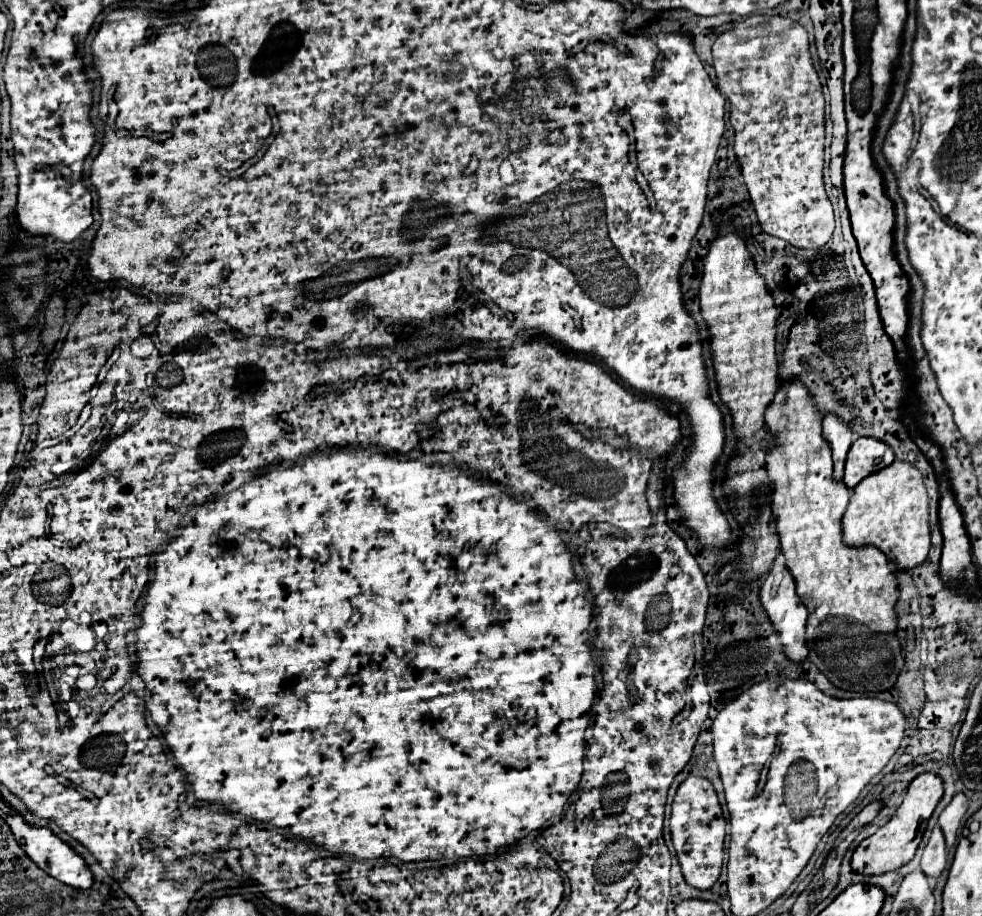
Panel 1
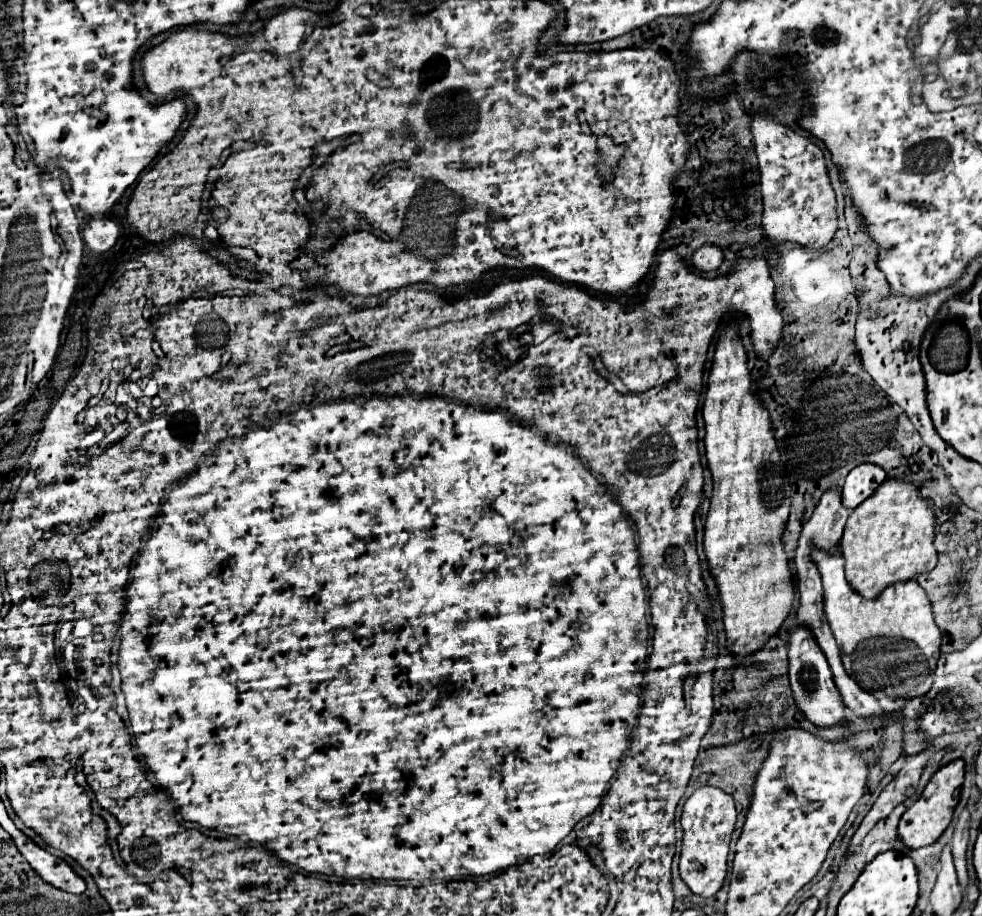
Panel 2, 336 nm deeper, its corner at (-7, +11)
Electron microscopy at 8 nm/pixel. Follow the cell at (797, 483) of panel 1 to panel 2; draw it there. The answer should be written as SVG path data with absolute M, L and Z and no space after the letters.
M812 546L810 556L812 556L812 560L818 566L820 576L822 576L826 620L828 620L832 634L834 634L844 656L850 656L856 650L858 642L862 642L866 638L874 638L874 636L890 636L890 638L912 640L922 650L922 654L926 658L940 656L942 632L934 624L930 600L928 600L924 588L916 582L916 578L896 582L896 584L884 588L876 598L866 600L844 578L844 556L842 556L840 548L834 548L834 552L826 552L826 550Z

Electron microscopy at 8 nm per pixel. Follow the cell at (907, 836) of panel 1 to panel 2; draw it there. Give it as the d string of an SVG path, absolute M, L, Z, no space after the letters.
M952 760L946 766L942 766L926 784L922 796L902 814L898 824L898 838L908 848L920 848L928 846L938 840L938 836L946 830L946 826L952 820L952 812L958 804L958 792L964 780L964 760Z

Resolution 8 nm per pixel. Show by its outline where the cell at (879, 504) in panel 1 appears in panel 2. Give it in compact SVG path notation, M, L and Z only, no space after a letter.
M886 478L874 490L872 496L868 496L862 504L858 504L852 510L844 528L840 548L846 560L846 580L850 582L850 586L854 586L854 590L860 592L864 598L872 598L878 596L878 592L884 586L914 578L920 572L930 572L938 560L934 548L934 524L936 524L936 516L928 500L920 496L920 490L914 484L904 482L900 478Z

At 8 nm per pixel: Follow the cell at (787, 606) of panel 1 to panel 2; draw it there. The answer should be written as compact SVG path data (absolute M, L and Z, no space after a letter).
M792 626L788 630L788 662L790 662L790 686L800 712L816 726L832 726L844 720L846 718L844 704L840 692L834 686L826 656L822 654L820 646L816 644L812 632L806 626Z

